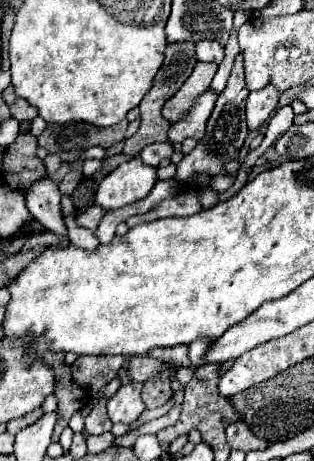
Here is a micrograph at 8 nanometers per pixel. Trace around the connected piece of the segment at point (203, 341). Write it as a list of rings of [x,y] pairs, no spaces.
[[[198,338],[196,342],[192,342],[190,344],[190,350],[188,350],[188,356],[190,356],[190,360],[192,360],[192,366],[194,368],[198,368],[198,364],[200,364],[200,358],[204,356],[204,352],[208,350],[208,346],[210,346],[210,338]]]

